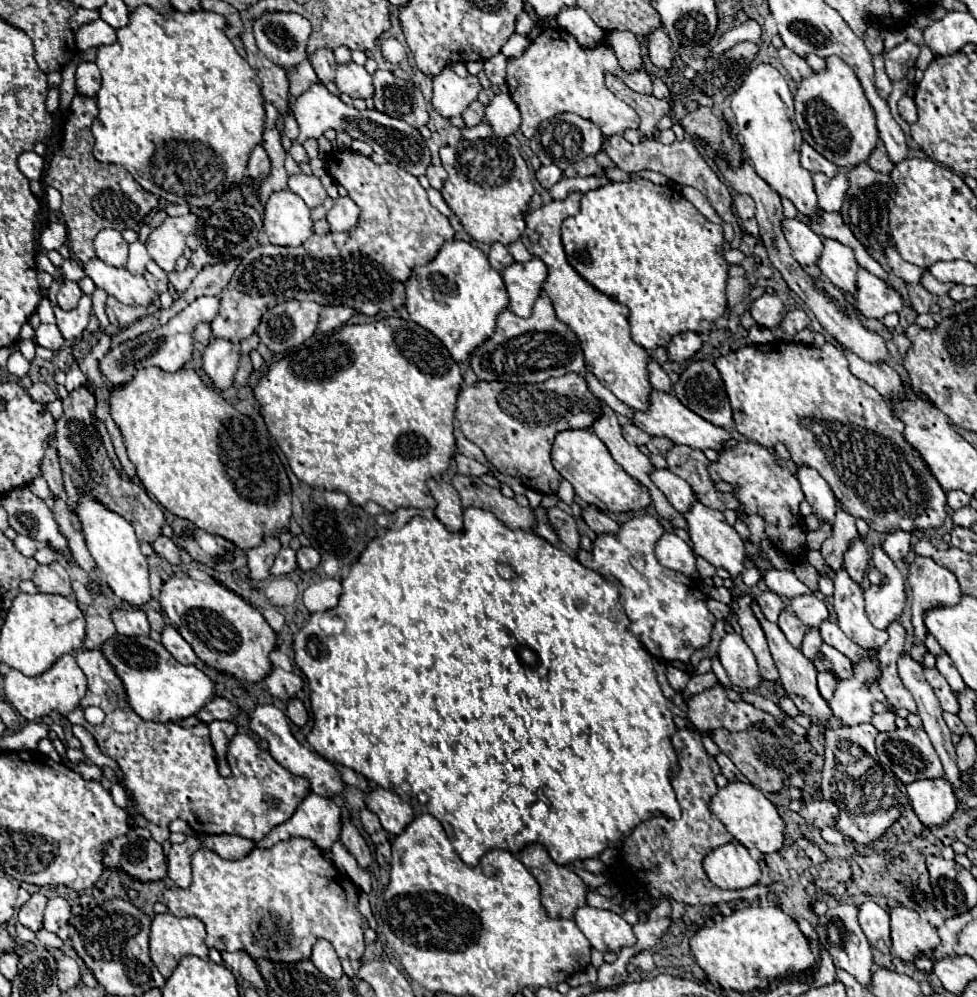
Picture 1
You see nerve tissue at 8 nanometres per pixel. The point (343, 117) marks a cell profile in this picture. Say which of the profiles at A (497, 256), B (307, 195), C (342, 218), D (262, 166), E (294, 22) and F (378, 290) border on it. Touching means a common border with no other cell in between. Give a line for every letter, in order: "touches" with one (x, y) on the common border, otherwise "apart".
A: apart
B: apart
C: apart
D: apart
E: touches (305, 90)
F: touches (401, 167)

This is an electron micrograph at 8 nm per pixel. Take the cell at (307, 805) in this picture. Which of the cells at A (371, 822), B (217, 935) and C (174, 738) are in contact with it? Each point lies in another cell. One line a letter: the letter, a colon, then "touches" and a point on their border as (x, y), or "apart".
A: apart
B: touches (288, 839)
C: touches (284, 821)

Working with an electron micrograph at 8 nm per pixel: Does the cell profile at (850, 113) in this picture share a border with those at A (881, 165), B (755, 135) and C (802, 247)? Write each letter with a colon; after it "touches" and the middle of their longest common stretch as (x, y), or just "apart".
A: touches (872, 151)
B: touches (795, 120)
C: apart

